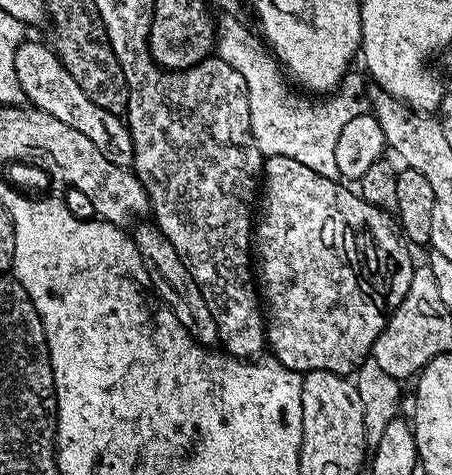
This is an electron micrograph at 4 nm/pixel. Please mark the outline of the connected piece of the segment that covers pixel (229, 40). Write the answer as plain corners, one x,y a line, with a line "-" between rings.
237,16
217,17
216,56
240,70
248,86
250,132
256,146
262,151
263,157
296,158
296,162
304,162
308,170
316,170
316,174
324,174
324,178
338,180
336,141
340,139
340,130
344,130
346,123
352,122
352,118
357,116
367,115
370,108
370,96
366,92
367,77
361,71
347,71
340,90
325,98
315,99
318,101
313,104
312,101
305,100
310,98
291,87
283,69
263,41
255,33
254,37
241,22

